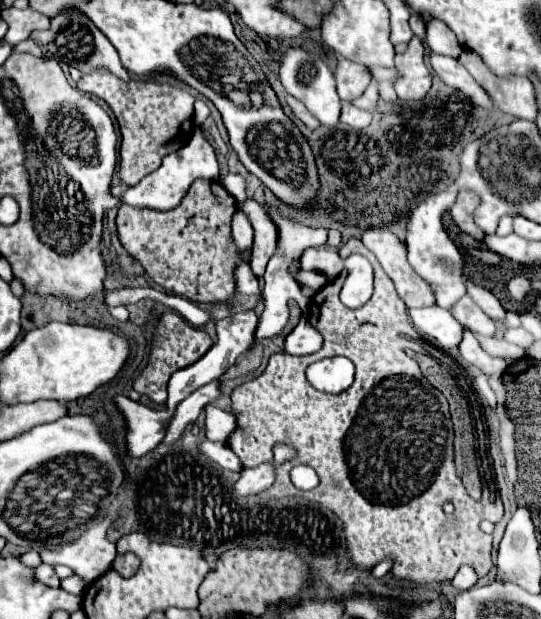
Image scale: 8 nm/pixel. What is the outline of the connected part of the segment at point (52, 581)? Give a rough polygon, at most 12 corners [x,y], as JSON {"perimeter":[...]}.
{"perimeter":[[46,563],[34,569],[34,577],[48,587],[60,587],[60,579]]}

